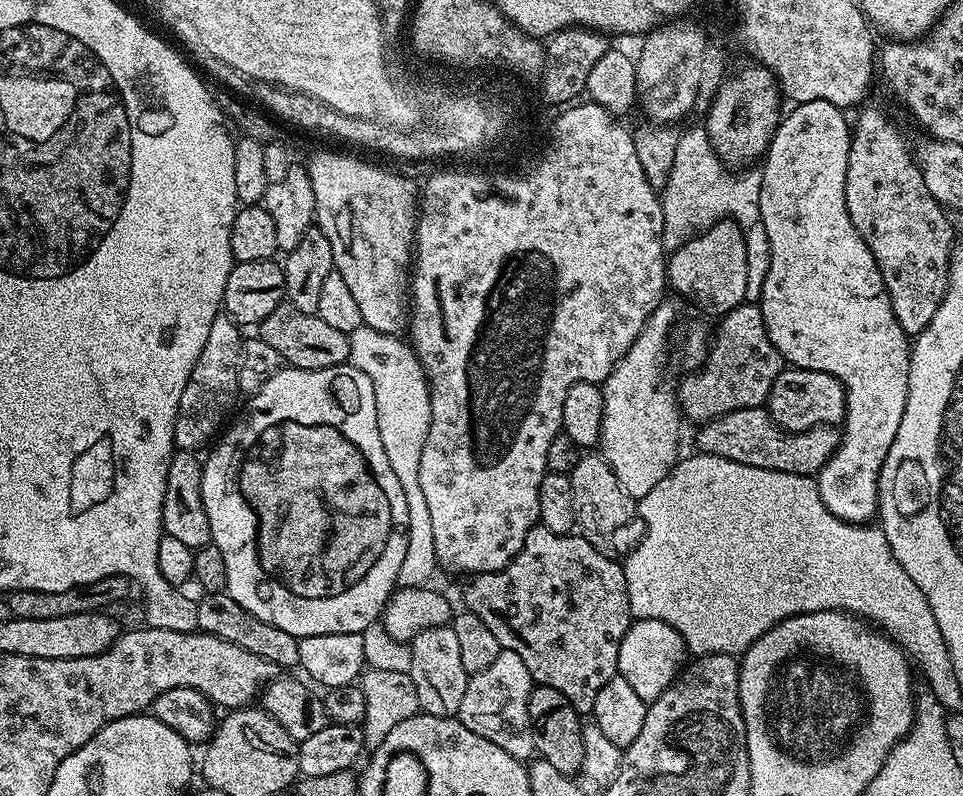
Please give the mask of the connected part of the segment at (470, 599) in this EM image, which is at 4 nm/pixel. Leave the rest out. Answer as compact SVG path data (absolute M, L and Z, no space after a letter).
M537 526L528 531L524 548L506 567L497 572L475 573L475 575L469 579L472 581L464 588L463 607L467 609L467 611L478 614L482 618L482 622L486 622L486 626L493 632L494 638L498 638L501 649L516 651L522 658L522 662L526 662L526 670L530 670L532 679L536 684L554 686L554 690L558 690L562 694L566 694L566 698L570 698L570 706L574 706L574 710L581 714L591 713L592 707L594 706L594 698L598 698L598 690L602 690L602 686L606 686L606 682L610 682L610 678L617 676L618 646L622 642L626 630L632 625L634 619L632 611L630 610L630 602L628 601L624 565L619 559L611 560L611 558L607 556L608 554L607 551L594 547L593 544L582 535L569 534L559 536L558 534L554 534L554 530Z

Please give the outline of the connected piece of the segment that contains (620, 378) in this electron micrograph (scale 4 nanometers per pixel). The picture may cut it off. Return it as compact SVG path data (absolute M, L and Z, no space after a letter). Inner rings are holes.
M661 302L654 314L646 322L642 334L630 346L630 350L614 366L612 373L604 379L602 391L604 393L604 409L602 410L602 430L598 445L599 455L611 466L622 490L633 498L650 494L666 474L678 463L676 451L680 448L680 420L677 401L660 385L664 376L664 351L668 348L668 327L676 320L676 308L669 302Z

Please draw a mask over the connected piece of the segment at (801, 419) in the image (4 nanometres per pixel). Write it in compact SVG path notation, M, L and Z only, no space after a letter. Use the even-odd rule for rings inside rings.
M785 367L774 378L774 386L766 401L772 421L787 432L805 432L823 424L839 425L844 418L846 398L840 380L834 374L809 368Z

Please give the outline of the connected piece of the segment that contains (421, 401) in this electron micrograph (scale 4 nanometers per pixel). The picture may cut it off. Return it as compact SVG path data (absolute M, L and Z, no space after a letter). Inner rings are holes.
M361 326L348 333L348 341L352 351L350 363L362 370L362 374L366 374L370 382L374 382L374 402L378 410L378 430L382 434L382 446L386 446L386 459L398 477L402 494L406 494L408 541L396 583L400 588L422 588L438 572L430 510L426 506L426 498L422 495L422 485L418 478L422 446L426 446L426 434L430 430L428 378L415 351L405 341L404 345L400 336L391 336L374 328Z

